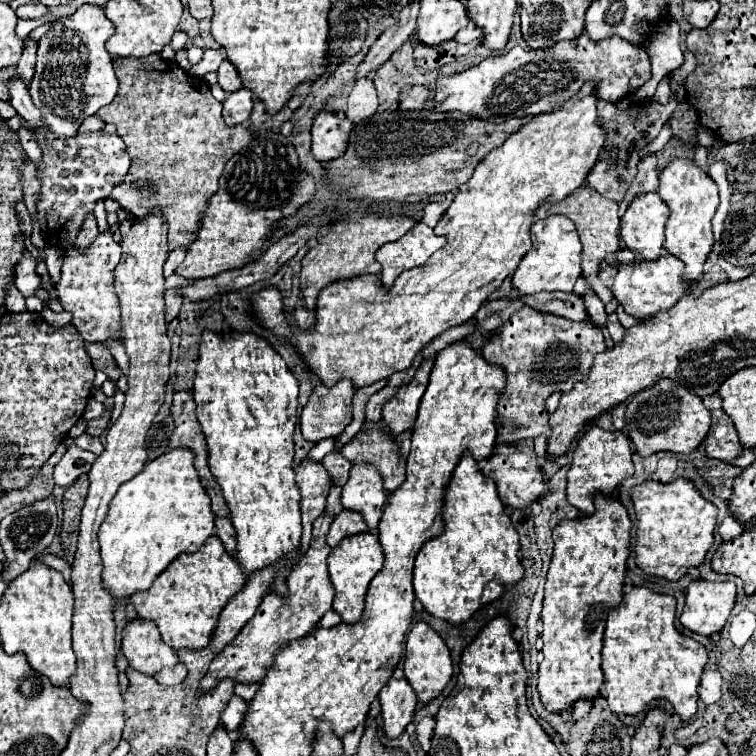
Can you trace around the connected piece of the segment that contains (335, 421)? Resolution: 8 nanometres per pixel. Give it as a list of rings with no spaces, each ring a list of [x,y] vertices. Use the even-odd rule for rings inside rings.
[[[343,379],[333,387],[325,387],[325,385],[317,385],[307,401],[307,405],[303,407],[301,413],[301,433],[307,441],[317,443],[321,439],[327,437],[337,437],[343,433],[343,429],[351,423],[351,399],[355,395],[355,387],[351,381]]]

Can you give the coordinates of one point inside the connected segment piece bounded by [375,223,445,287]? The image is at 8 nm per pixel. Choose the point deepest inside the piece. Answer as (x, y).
(413, 249)

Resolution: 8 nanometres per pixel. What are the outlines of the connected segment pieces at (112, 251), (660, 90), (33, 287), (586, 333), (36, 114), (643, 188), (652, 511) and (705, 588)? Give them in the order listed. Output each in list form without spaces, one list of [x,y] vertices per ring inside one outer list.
[[[99,233],[95,241],[81,251],[77,245],[63,249],[63,269],[57,283],[59,301],[65,311],[73,315],[73,325],[85,341],[103,343],[109,337],[119,339],[119,299],[113,291],[113,269],[121,257],[121,245],[113,241],[111,233]]]
[[[661,79],[661,83],[657,85],[657,91],[655,91],[653,99],[655,99],[655,101],[659,101],[661,105],[667,105],[667,103],[669,103],[669,97],[671,97],[669,83],[667,83],[667,79]]]
[[[25,257],[25,261],[21,261],[21,265],[17,265],[15,269],[15,285],[17,289],[25,295],[31,297],[35,295],[37,289],[41,289],[41,275],[35,271],[37,261],[31,257]]]
[[[531,307],[515,311],[481,349],[487,361],[501,365],[507,373],[507,385],[497,405],[497,443],[513,443],[515,439],[537,435],[549,439],[551,427],[545,401],[555,391],[569,393],[577,381],[587,377],[595,355],[605,349],[601,329],[589,319],[575,323]]]
[[[15,77],[7,87],[9,87],[9,103],[17,109],[17,113],[31,127],[39,127],[41,125],[41,111],[35,107],[27,83],[21,77]]]
[[[649,153],[647,157],[641,159],[639,163],[639,173],[633,179],[633,185],[627,191],[627,197],[619,203],[619,215],[625,213],[625,209],[629,207],[629,203],[633,201],[635,195],[639,193],[649,193],[649,191],[657,191],[659,185],[659,171],[657,171],[657,155]]]
[[[679,477],[671,483],[645,481],[631,489],[637,515],[637,543],[635,561],[651,575],[669,581],[681,579],[689,567],[699,567],[705,561],[715,537],[715,523],[719,509],[707,501],[691,479]]]
[[[697,579],[689,583],[685,609],[679,617],[681,625],[699,633],[711,635],[721,631],[735,605],[735,583],[733,581],[705,581]]]

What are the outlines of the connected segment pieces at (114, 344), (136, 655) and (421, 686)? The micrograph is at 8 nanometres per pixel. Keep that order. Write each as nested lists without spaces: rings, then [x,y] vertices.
[[[109,339],[106,342],[106,347],[111,352],[116,364],[121,369],[124,375],[127,375],[129,369],[129,357],[122,343]]]
[[[141,617],[125,625],[121,651],[131,669],[149,677],[155,677],[161,669],[175,667],[179,663],[175,649],[161,641],[155,623]]]
[[[417,621],[411,629],[411,633],[407,635],[403,671],[405,671],[405,679],[411,683],[411,687],[417,693],[417,699],[421,703],[429,703],[433,697],[437,697],[445,689],[445,685],[449,683],[449,679],[453,675],[449,647],[439,637],[439,633],[433,631],[425,621]]]

